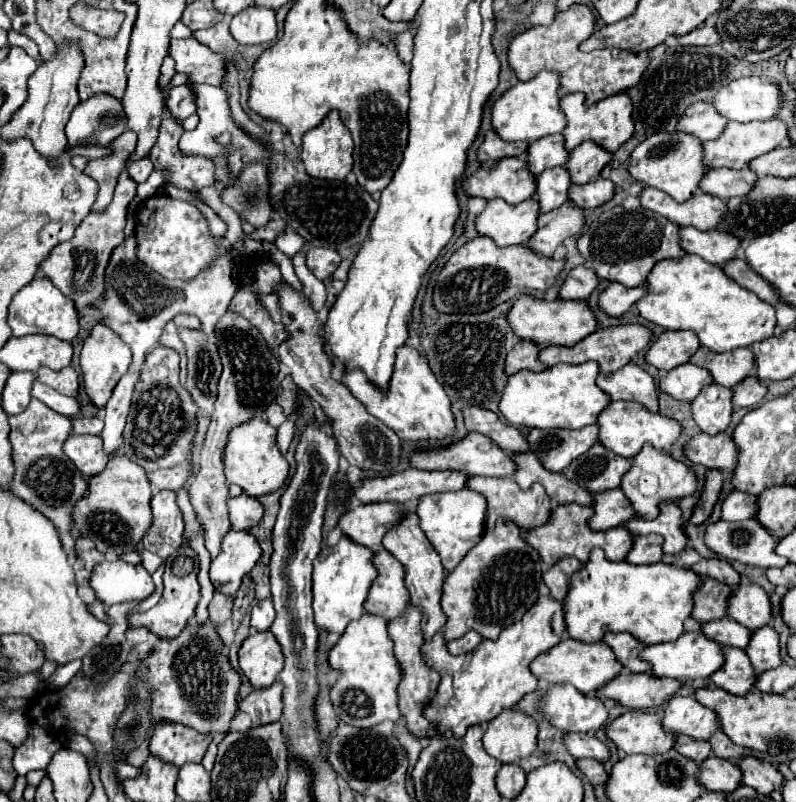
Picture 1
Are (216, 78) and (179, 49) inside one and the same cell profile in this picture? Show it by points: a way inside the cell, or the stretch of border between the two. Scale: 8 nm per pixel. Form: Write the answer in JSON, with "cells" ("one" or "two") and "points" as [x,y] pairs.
{"cells":"one","points":[[215,63],[187,60]]}

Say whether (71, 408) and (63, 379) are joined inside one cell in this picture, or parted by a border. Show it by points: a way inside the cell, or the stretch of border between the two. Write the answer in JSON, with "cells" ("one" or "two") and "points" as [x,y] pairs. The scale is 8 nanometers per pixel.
{"cells":"two","points":[[36,379],[54,388],[60,394],[76,397]]}

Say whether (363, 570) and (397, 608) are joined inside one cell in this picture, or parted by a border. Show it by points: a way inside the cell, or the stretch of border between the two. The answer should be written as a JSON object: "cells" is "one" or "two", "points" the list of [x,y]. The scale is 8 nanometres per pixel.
{"cells":"two","points":[[365,613],[363,605],[368,597],[370,586],[372,586],[372,582],[374,582],[377,576],[376,567],[372,562],[374,551]]}

